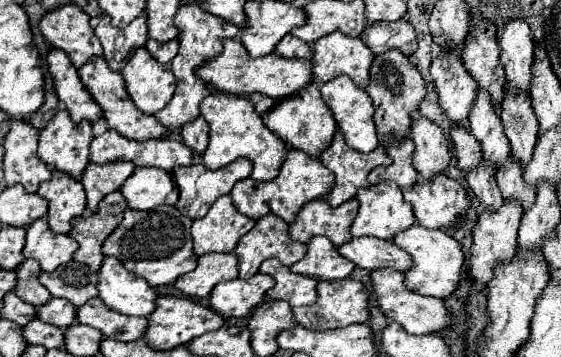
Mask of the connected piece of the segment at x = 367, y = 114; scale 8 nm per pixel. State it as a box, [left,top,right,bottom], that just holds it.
[321,75,379,153]

